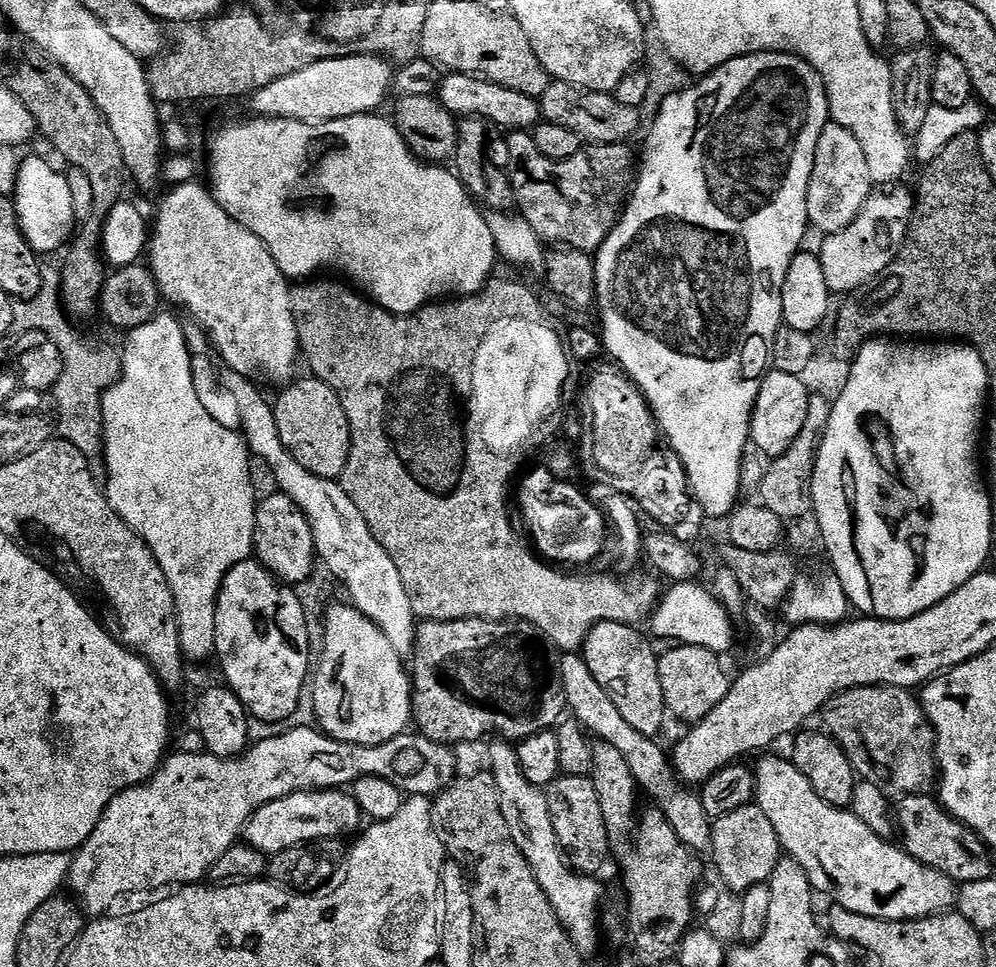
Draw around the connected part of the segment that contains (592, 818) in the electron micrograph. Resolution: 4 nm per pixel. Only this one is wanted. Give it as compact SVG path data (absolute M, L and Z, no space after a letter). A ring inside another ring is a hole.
M559 776L548 785L550 818L554 822L554 834L569 864L577 872L599 873L599 868L610 860L610 845L606 818L602 818L602 802L598 802L598 790L594 790L591 776Z

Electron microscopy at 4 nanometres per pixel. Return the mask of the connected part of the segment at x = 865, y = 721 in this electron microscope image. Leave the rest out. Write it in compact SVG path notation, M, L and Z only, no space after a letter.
M888 684L862 686L840 692L830 701L822 713L823 731L842 746L846 758L850 758L857 777L874 782L889 794L920 794L928 783L938 776L936 763L936 731L933 730L924 705L915 691L907 688L891 688Z

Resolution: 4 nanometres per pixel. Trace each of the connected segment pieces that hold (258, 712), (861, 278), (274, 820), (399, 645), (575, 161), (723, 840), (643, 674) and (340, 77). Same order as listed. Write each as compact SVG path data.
M249 558L238 562L238 566L234 566L230 574L226 574L220 587L214 626L216 656L220 660L223 679L227 687L245 704L249 713L257 720L268 721L286 719L294 714L299 694L310 676L310 641L306 634L306 614L302 614L302 602L298 602L295 591L266 571L259 560Z
M900 187L880 190L869 196L858 218L854 218L846 230L823 237L824 245L818 248L818 255L826 274L826 284L833 294L851 294L867 289L879 280L882 270L886 270L886 266L890 266L892 259L900 253L914 207L910 192Z
M325 788L310 792L295 792L258 809L248 819L248 827L244 829L242 836L250 846L254 846L271 858L277 856L279 852L311 844L314 840L347 837L347 832L355 833L361 827L360 820L362 821L362 813L358 802L347 791Z
M199 326L185 327L184 337L188 343L188 350L193 355L192 381L194 382L194 390L198 394L202 406L206 406L206 414L210 414L210 418L214 418L214 422L222 422L222 426L239 432L243 436L248 444L249 453L255 459L257 456L272 471L272 476L276 479L275 487L284 495L289 496L298 506L298 510L302 510L306 522L310 522L317 557L326 568L335 574L337 581L343 587L346 586L353 607L357 608L360 613L366 614L386 634L386 638L390 639L391 644L400 655L411 655L416 644L418 622L413 614L413 607L410 606L409 595L406 594L405 584L402 582L398 566L394 564L390 554L382 549L382 544L374 538L370 526L366 523L366 518L362 518L362 514L358 514L358 506L354 506L354 502L350 502L346 490L339 482L318 478L318 474L310 474L310 470L306 470L306 466L302 466L302 462L298 462L298 458L294 458L294 454L290 454L290 450L286 450L286 446L282 446L282 438L278 438L275 407L270 403L270 400L267 400L262 393L256 390L252 385L255 383L249 377L239 376L238 373L231 370L224 370L221 376L216 376L217 361L215 359L212 361L210 357L204 356L210 352L210 341L203 328Z
M531 131L511 133L507 137L508 140L508 173L506 179L512 189L515 207L518 209L519 215L524 217L526 222L530 222L530 226L534 226L534 234L538 234L540 239L552 246L567 246L573 252L586 252L594 254L602 246L602 242L606 242L606 238L614 230L616 223L620 221L620 214L624 210L624 205L628 203L629 195L634 187L634 181L638 175L638 156L628 149L627 143L622 144L588 144L581 147L578 154L574 154L574 158L566 158L565 160L551 160L546 158L546 154L542 154L542 150L538 150L536 145L536 137Z
M753 802L714 821L710 856L716 859L716 868L724 879L723 887L733 888L736 894L742 894L750 890L750 886L766 884L772 879L774 866L778 866L782 858L782 849L770 818L766 818L759 804Z
M598 622L590 630L582 649L586 666L590 666L594 678L602 685L602 690L610 694L614 706L622 710L622 718L638 730L638 734L659 737L664 728L664 695L662 682L658 682L658 652L652 649L653 641L644 640L639 627L618 622Z
M339 56L333 60L314 62L314 66L306 66L306 70L298 70L294 74L286 74L286 78L270 82L270 86L252 93L250 103L257 117L269 120L301 120L307 124L318 124L322 120L367 116L380 110L384 99L389 98L393 91L393 75L393 65L385 57Z

